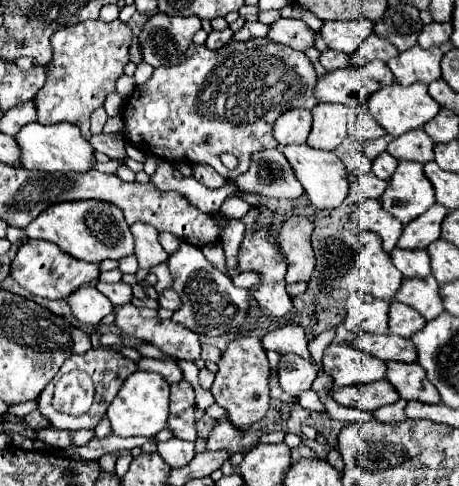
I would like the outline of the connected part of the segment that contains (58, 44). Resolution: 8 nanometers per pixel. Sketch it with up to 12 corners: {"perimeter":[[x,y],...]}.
{"perimeter":[[79,22],[51,36],[37,122],[91,138],[129,62],[131,28]]}

